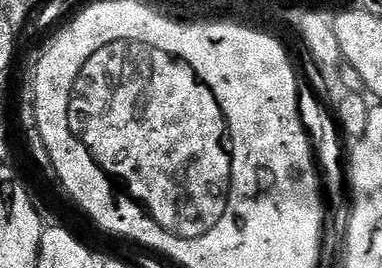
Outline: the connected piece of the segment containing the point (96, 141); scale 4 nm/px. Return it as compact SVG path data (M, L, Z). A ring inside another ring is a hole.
M136 38L113 39L112 42L105 42L104 45L96 47L92 54L85 58L83 66L76 71L76 77L72 79L72 89L68 95L69 110L67 111L68 131L75 138L76 142L83 147L85 154L91 159L93 166L100 174L108 186L114 188L114 199L116 202L132 202L146 218L150 218L162 232L166 232L172 238L184 240L184 242L196 242L206 236L210 236L224 220L224 216L230 212L230 172L234 172L234 156L236 156L236 144L234 144L234 132L232 132L232 122L228 118L228 112L218 98L216 90L198 86L198 76L196 68L192 62L186 58L162 50L158 46L152 46L144 40Z

